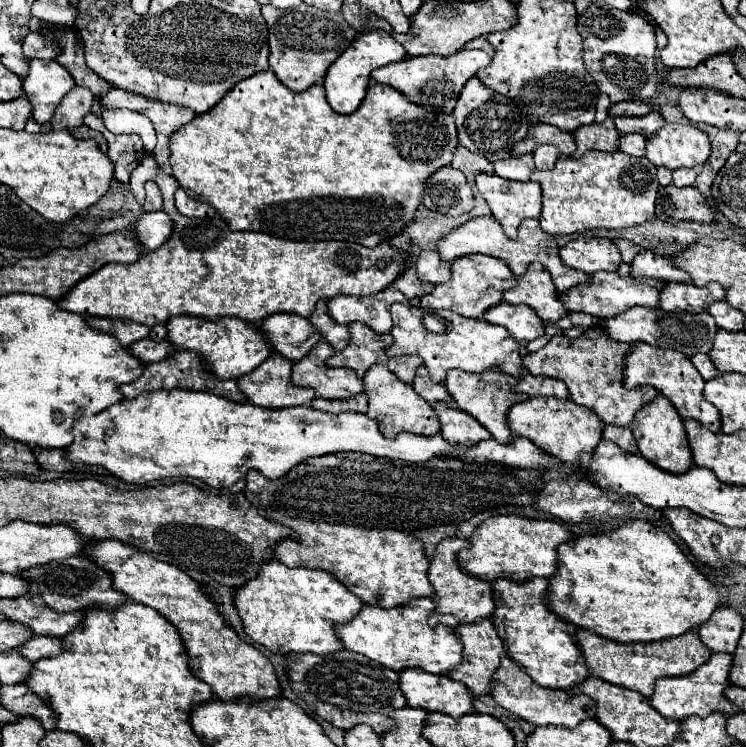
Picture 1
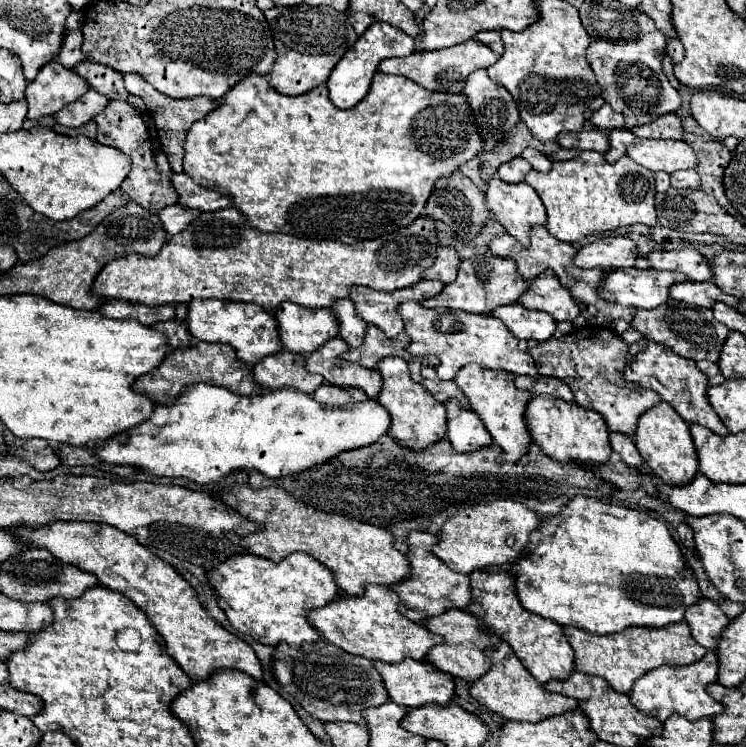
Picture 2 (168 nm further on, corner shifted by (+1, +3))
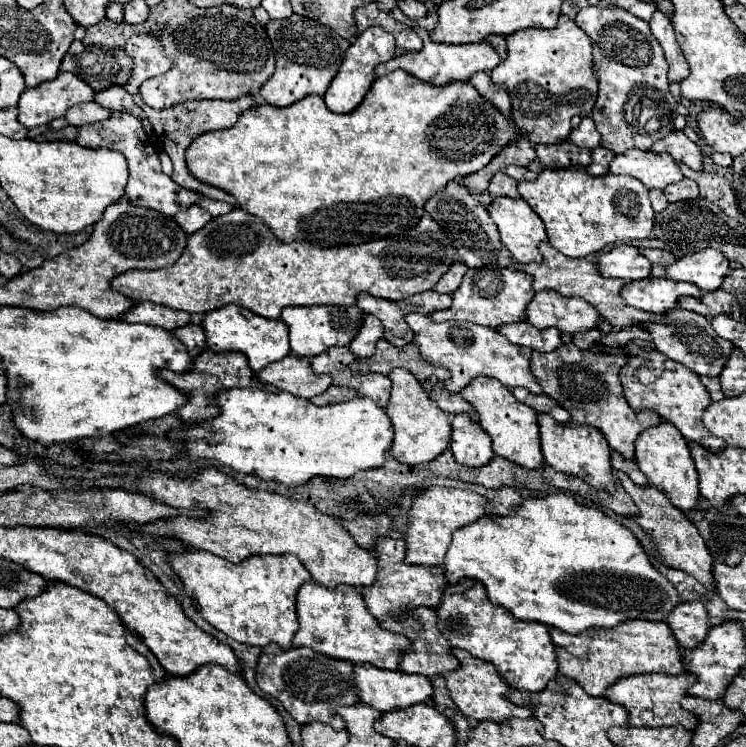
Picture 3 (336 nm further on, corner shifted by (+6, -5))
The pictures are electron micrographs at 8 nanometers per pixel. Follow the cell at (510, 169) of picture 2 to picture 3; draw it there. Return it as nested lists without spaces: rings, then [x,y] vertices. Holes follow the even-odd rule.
[[[498,172],[488,186],[488,194],[490,198],[498,198],[498,196],[508,196],[508,198],[518,198],[518,190],[516,190],[516,180],[512,180],[510,176],[506,176],[504,172]]]

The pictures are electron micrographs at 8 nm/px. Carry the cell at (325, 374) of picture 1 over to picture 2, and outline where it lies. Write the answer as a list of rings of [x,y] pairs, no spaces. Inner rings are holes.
[[[341,338],[325,342],[307,356],[305,370],[309,370],[311,374],[321,374],[327,384],[365,390],[365,394],[375,400],[381,390],[381,374],[353,362],[343,362],[339,354],[343,354],[347,348],[349,346]]]

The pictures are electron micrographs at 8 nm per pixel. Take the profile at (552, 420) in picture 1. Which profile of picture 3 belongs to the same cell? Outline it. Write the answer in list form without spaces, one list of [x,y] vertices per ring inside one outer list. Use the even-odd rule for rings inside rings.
[[[550,414],[538,416],[540,424],[540,438],[542,438],[542,454],[546,464],[550,464],[554,470],[578,476],[584,482],[588,482],[596,490],[608,490],[614,492],[614,472],[610,466],[610,446],[602,432],[598,432],[592,426],[580,426],[570,422],[568,426],[558,426]]]

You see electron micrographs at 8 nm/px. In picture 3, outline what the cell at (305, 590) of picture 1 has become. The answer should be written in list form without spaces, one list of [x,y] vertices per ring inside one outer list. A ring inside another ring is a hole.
[[[186,550],[170,554],[168,560],[180,576],[186,596],[196,600],[200,616],[214,628],[248,646],[264,648],[276,642],[284,650],[292,648],[292,638],[298,632],[296,592],[310,580],[310,572],[294,554],[260,554],[232,564],[210,552]]]

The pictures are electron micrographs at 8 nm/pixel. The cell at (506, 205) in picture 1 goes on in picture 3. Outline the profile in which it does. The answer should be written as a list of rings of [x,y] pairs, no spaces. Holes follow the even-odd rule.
[[[496,198],[488,212],[500,230],[504,246],[510,250],[516,262],[542,262],[538,244],[548,240],[544,222],[540,222],[538,214],[534,214],[534,210],[526,206],[522,198]]]

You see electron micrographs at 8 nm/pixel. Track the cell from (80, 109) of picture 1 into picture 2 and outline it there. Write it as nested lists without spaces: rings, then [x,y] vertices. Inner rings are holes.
[[[89,88],[79,100],[71,102],[69,106],[63,106],[53,118],[61,126],[79,128],[81,124],[89,122],[95,114],[99,114],[103,110],[103,106],[107,106],[107,102],[109,102],[107,98],[103,98],[99,92]]]

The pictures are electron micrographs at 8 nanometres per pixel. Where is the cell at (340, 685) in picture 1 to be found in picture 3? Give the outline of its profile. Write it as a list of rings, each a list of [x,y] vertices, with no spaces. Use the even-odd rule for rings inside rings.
[[[268,644],[266,648],[262,648],[262,654],[258,658],[258,666],[256,666],[256,682],[260,686],[262,692],[266,692],[268,696],[274,696],[276,700],[280,700],[280,704],[292,714],[292,718],[298,724],[306,724],[306,722],[322,722],[332,726],[334,730],[342,730],[346,728],[342,718],[338,718],[338,714],[334,714],[334,710],[338,706],[352,706],[358,702],[354,684],[352,684],[352,662],[346,660],[336,660],[330,656],[322,656],[310,648],[288,648],[282,650],[278,644]]]

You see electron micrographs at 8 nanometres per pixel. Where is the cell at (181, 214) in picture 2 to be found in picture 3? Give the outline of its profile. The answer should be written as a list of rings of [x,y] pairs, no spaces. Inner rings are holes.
[[[190,206],[188,210],[178,212],[178,214],[174,216],[174,220],[176,220],[188,234],[194,234],[196,230],[204,228],[206,222],[212,220],[212,216],[210,216],[204,208],[200,208],[200,206]]]

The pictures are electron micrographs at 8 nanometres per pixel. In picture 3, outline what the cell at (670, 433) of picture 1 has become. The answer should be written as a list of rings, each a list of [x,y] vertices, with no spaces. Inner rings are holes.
[[[660,422],[658,426],[644,430],[638,440],[636,440],[636,464],[638,468],[646,474],[648,482],[656,486],[664,496],[682,512],[690,512],[696,508],[698,498],[700,498],[700,488],[698,488],[698,476],[696,468],[688,450],[688,442],[670,426],[668,422]]]

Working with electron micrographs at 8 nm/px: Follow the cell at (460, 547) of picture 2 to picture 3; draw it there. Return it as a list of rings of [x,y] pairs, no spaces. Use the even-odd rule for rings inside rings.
[[[430,486],[422,492],[418,492],[418,498],[412,498],[410,510],[408,510],[408,524],[402,532],[402,540],[406,544],[406,564],[424,564],[424,566],[442,566],[444,554],[450,546],[450,538],[456,528],[466,526],[482,516],[490,514],[486,502],[482,496],[460,490],[460,488],[440,488]]]

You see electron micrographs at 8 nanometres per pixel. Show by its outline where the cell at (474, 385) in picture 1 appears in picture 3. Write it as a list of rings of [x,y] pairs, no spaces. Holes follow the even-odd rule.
[[[476,378],[472,386],[466,386],[466,390],[462,390],[462,396],[478,410],[480,426],[492,438],[492,450],[496,456],[502,456],[524,468],[544,466],[540,450],[540,434],[538,434],[538,414],[530,410],[530,406],[518,402],[512,396],[512,392],[494,378]]]

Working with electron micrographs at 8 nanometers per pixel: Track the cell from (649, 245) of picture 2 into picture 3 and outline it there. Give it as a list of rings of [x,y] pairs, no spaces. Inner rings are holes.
[[[640,248],[640,254],[644,254],[652,264],[662,264],[662,266],[670,266],[674,264],[678,258],[674,252],[670,250],[650,250],[650,248]]]

